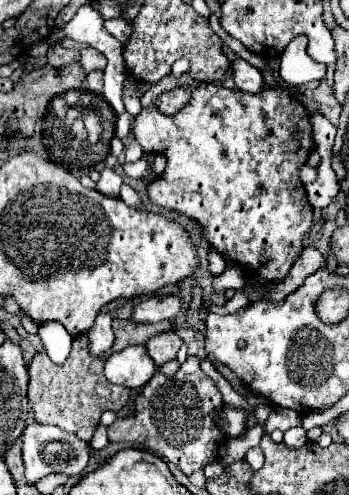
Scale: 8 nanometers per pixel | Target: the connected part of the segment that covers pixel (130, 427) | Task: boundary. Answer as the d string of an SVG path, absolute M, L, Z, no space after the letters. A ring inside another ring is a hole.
M189 355L173 377L155 373L153 379L135 397L135 413L117 417L109 427L111 443L129 443L137 449L149 451L165 461L175 463L185 475L205 469L217 461L219 447L227 435L215 423L215 411L221 409L221 393L215 383L201 371L201 359Z

